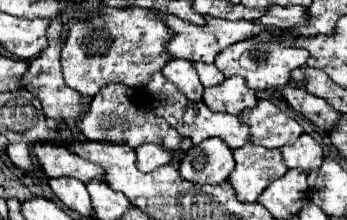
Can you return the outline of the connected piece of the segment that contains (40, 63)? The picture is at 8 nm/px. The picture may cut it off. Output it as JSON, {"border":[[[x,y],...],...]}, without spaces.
{"border":[[[56,18],[56,20],[50,22],[50,30],[48,30],[50,46],[38,58],[34,58],[30,62],[28,72],[22,76],[22,86],[28,92],[32,92],[34,96],[38,96],[38,100],[42,102],[44,116],[50,116],[54,120],[68,120],[68,118],[76,120],[86,112],[86,100],[76,90],[70,90],[62,80],[62,72],[60,72],[60,48],[62,48],[60,34],[62,34],[62,18]]]}

